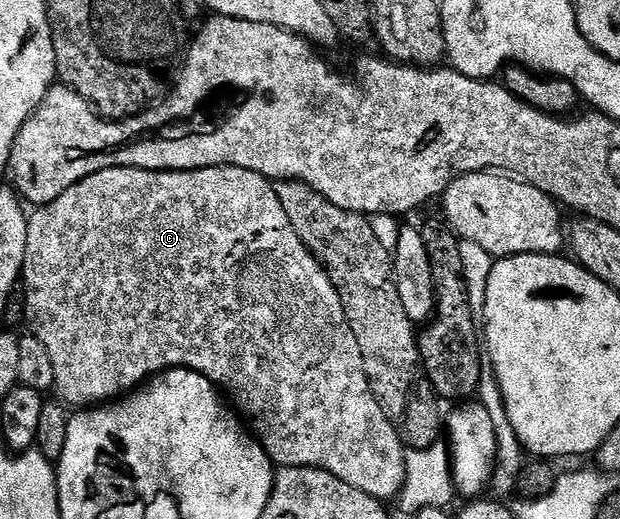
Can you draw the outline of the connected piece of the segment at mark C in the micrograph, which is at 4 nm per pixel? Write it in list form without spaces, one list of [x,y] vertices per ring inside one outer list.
[[[228,167],[197,168],[194,172],[109,168],[76,182],[76,186],[64,190],[64,194],[52,203],[35,207],[28,219],[26,257],[20,277],[21,287],[26,289],[24,320],[27,325],[30,323],[29,331],[33,336],[44,342],[48,358],[52,358],[52,371],[56,373],[53,391],[59,392],[67,405],[98,406],[129,393],[149,380],[152,374],[165,372],[167,368],[191,368],[212,381],[232,404],[234,399],[237,415],[245,421],[275,465],[323,468],[348,482],[348,486],[383,502],[393,501],[401,492],[406,480],[406,452],[399,429],[395,421],[388,419],[384,410],[380,410],[380,402],[376,402],[372,394],[364,374],[364,358],[360,358],[360,346],[356,346],[356,334],[352,334],[348,326],[336,286],[332,286],[325,268],[311,254],[308,246],[300,242],[296,230],[292,230],[292,222],[288,222],[288,214],[284,214],[284,206],[280,206],[274,184],[266,177],[252,170]]]

